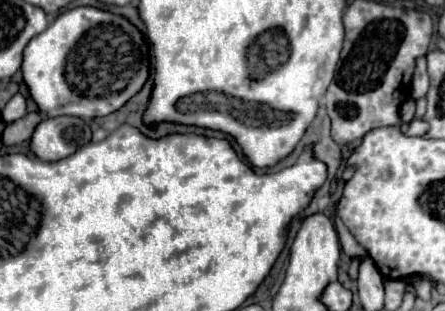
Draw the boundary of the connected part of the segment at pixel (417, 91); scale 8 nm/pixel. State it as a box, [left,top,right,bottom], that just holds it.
[411,57,429,101]

